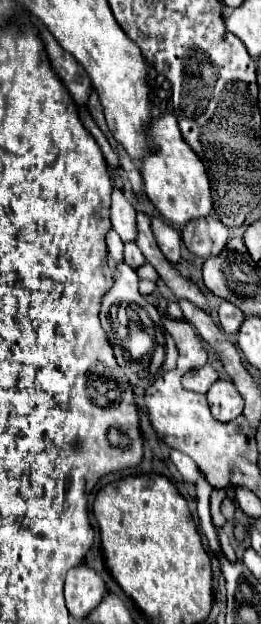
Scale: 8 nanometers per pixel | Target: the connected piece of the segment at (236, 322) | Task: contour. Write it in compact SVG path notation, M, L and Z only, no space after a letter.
M227 300L221 302L221 306L219 306L219 326L221 326L227 334L235 334L235 332L239 330L239 326L241 326L243 318L245 318L245 314L243 314L237 306L233 306L233 304L227 302Z

